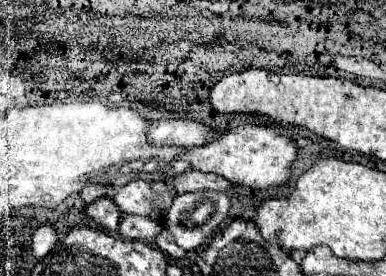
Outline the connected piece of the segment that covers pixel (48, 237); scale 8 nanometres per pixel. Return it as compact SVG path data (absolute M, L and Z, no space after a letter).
M41 225L35 235L33 235L33 243L31 243L31 251L37 259L43 259L51 249L53 245L57 243L57 235L55 235L55 229L51 225Z

